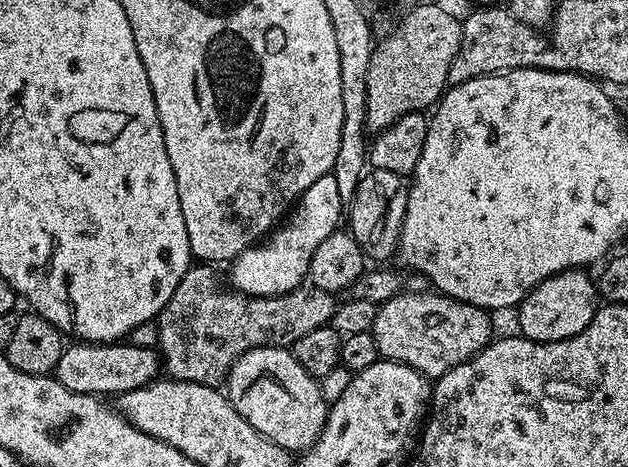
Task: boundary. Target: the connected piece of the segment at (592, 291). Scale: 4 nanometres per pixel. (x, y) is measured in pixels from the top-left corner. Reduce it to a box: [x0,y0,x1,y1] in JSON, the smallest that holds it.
[515,268,599,342]

